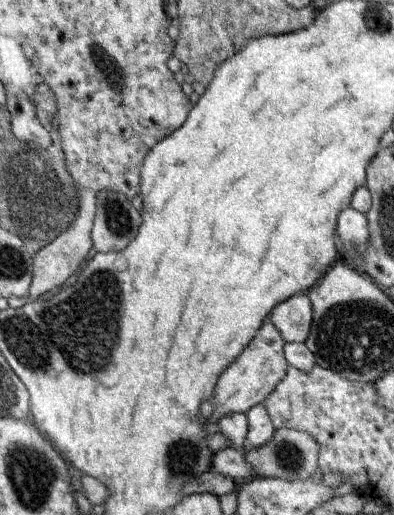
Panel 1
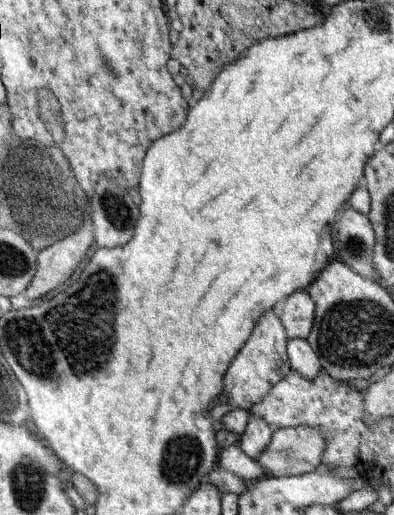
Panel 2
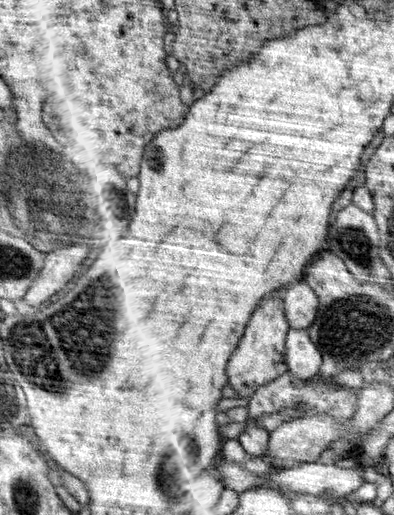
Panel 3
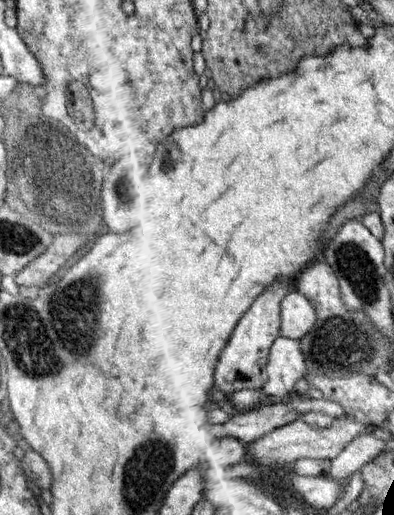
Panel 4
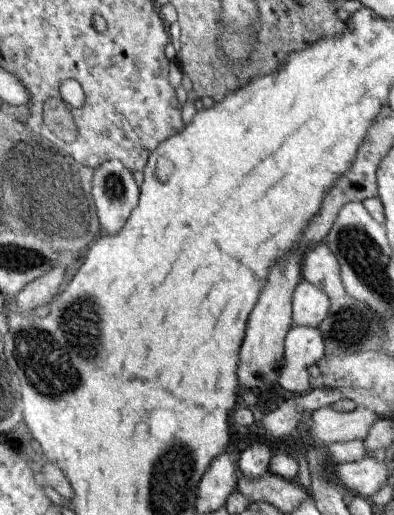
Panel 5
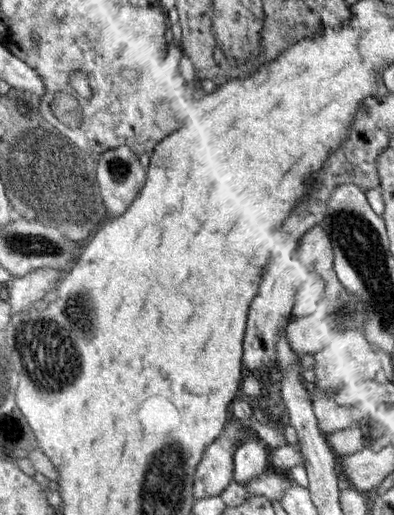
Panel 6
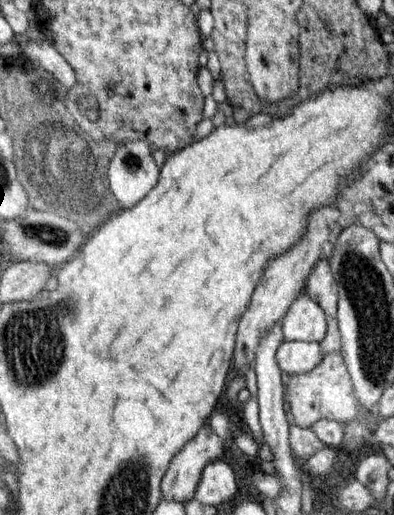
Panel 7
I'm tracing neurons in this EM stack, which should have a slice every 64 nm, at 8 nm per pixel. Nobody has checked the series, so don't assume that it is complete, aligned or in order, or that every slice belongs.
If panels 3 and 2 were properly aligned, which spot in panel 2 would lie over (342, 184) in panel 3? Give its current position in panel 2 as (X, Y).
(343, 188)

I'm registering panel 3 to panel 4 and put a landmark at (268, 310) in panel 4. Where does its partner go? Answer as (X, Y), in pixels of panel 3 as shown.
(276, 301)

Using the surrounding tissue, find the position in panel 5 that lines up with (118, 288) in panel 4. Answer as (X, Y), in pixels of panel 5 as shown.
(120, 294)

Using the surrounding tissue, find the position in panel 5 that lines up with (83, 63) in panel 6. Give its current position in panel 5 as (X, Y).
(77, 75)

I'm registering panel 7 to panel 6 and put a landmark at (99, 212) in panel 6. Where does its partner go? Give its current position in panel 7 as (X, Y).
(104, 209)

